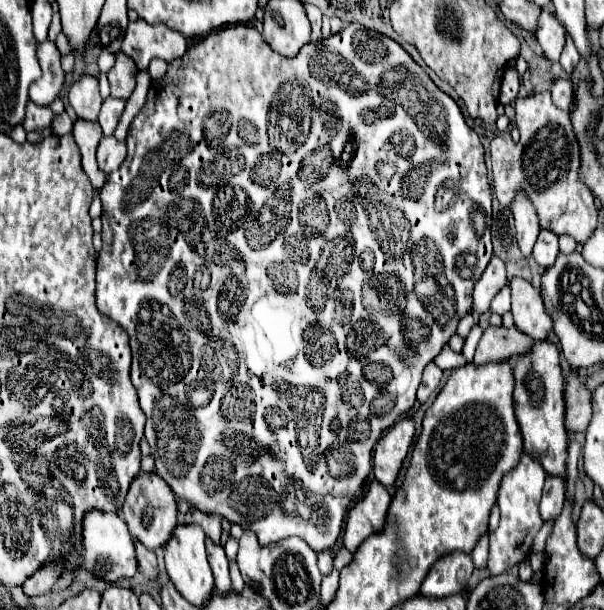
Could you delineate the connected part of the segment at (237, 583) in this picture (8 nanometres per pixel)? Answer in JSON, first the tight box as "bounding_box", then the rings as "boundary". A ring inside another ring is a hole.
{"bounding_box":[229,561,245,593],"boundary":[[[230,561],[229,563],[230,576],[232,580],[232,590],[240,593],[245,587],[245,583],[239,571],[236,561]]]}

